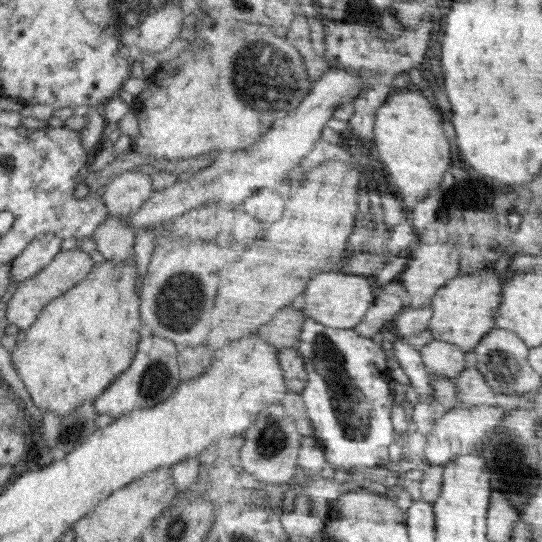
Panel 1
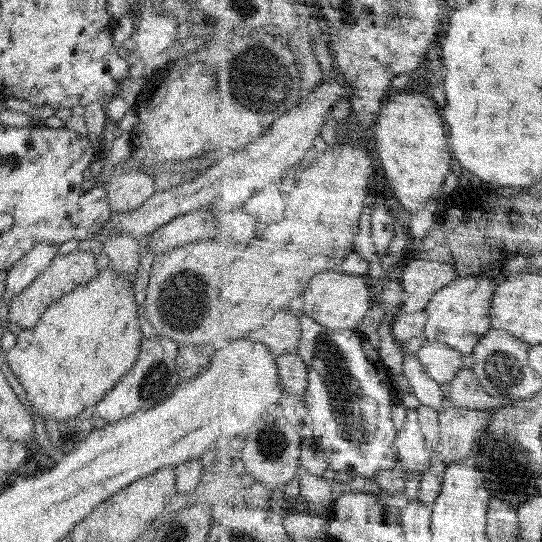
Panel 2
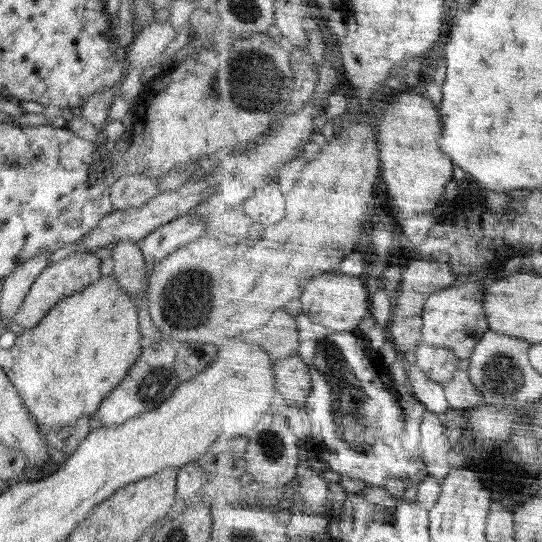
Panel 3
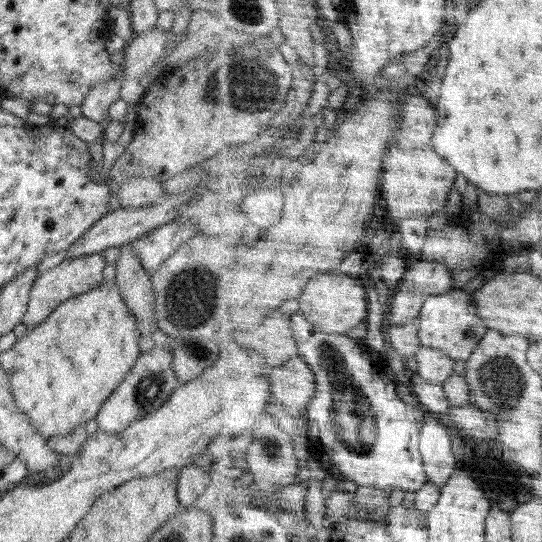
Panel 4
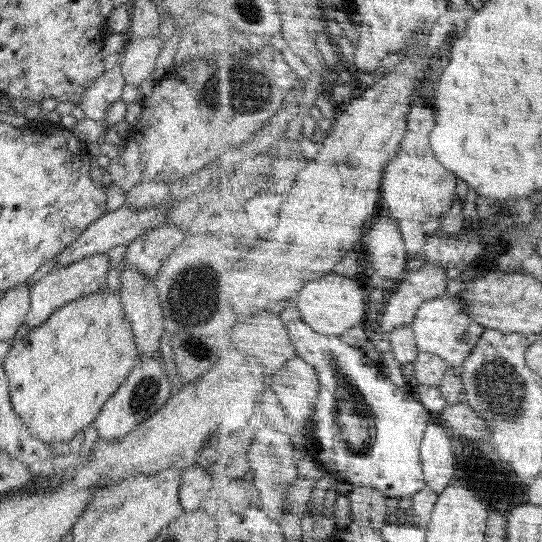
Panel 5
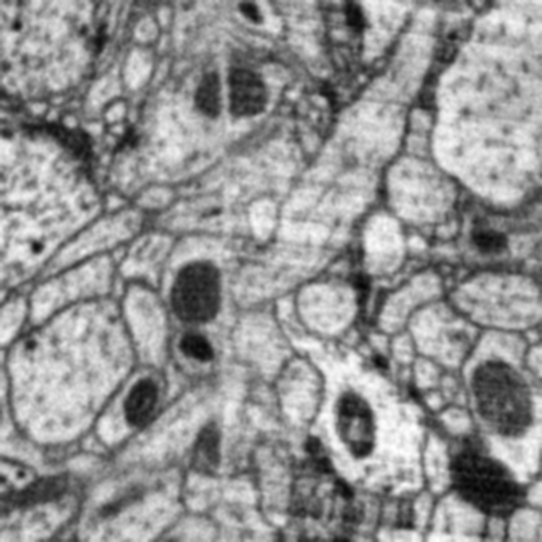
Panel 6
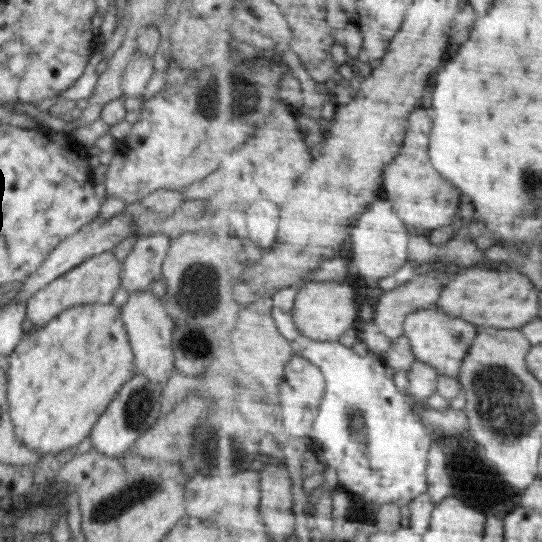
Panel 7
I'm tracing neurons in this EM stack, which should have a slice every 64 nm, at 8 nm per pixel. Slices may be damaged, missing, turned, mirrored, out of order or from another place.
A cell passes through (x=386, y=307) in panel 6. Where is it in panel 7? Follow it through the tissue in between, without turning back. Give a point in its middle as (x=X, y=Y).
(x=394, y=308)

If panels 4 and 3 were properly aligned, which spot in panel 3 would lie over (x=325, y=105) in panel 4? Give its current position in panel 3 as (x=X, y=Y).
(x=325, y=105)

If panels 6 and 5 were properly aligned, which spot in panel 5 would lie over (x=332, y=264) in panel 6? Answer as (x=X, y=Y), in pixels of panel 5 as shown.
(x=332, y=264)

